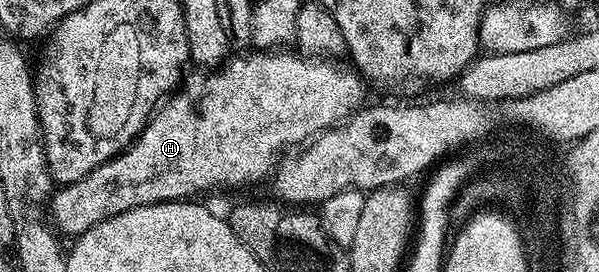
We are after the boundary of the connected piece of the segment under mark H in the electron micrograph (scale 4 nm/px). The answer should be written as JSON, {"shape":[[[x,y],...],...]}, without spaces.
{"shape":[[[240,52],[237,58],[236,55],[229,57],[222,68],[189,73],[179,83],[178,92],[153,113],[128,149],[82,176],[82,180],[61,185],[50,199],[50,218],[55,229],[61,235],[79,236],[102,224],[102,220],[110,220],[110,216],[139,206],[192,200],[200,196],[196,194],[216,190],[219,186],[244,186],[247,182],[271,179],[285,152],[303,147],[317,134],[351,118],[365,101],[365,79],[355,69],[339,66],[339,61],[317,60],[299,53],[284,54],[288,52],[244,53],[248,52]]]}

